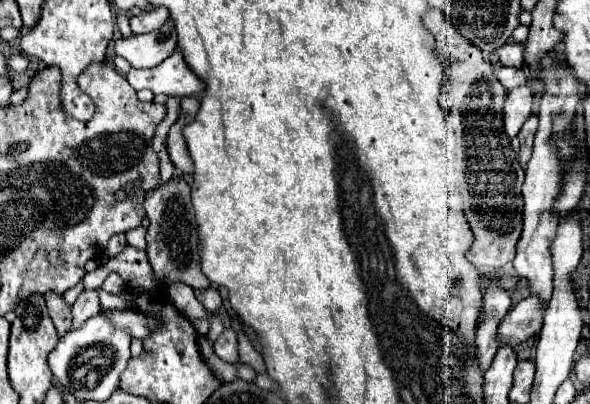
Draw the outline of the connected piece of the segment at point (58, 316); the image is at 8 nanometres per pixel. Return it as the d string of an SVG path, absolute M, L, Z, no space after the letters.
M46 292L44 300L46 300L46 308L48 308L48 314L50 314L54 326L56 326L58 336L66 334L72 328L70 326L70 306L66 306L62 296L54 294L54 292Z

